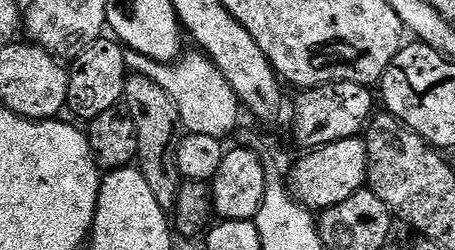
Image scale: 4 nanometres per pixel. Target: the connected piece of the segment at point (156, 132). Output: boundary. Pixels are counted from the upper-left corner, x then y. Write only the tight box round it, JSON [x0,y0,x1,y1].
[123,73,181,212]

